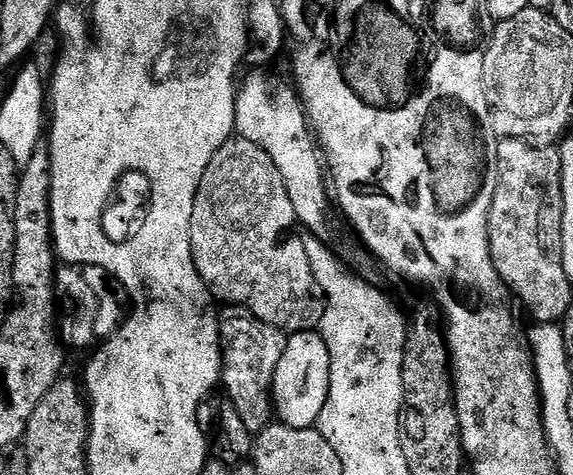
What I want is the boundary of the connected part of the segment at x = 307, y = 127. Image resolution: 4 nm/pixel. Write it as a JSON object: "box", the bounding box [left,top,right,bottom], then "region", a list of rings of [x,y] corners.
{"box":[234,76,334,244],"region":[[[248,76],[246,84],[243,87],[241,84],[236,91],[234,130],[241,138],[252,141],[252,145],[260,145],[260,149],[272,157],[280,177],[286,182],[295,220],[301,226],[303,223],[307,227],[305,230],[321,243],[333,244],[334,223],[330,220],[330,203],[326,200],[328,179],[324,174],[324,159],[297,90],[290,86],[274,91],[274,83],[268,76]]]}

